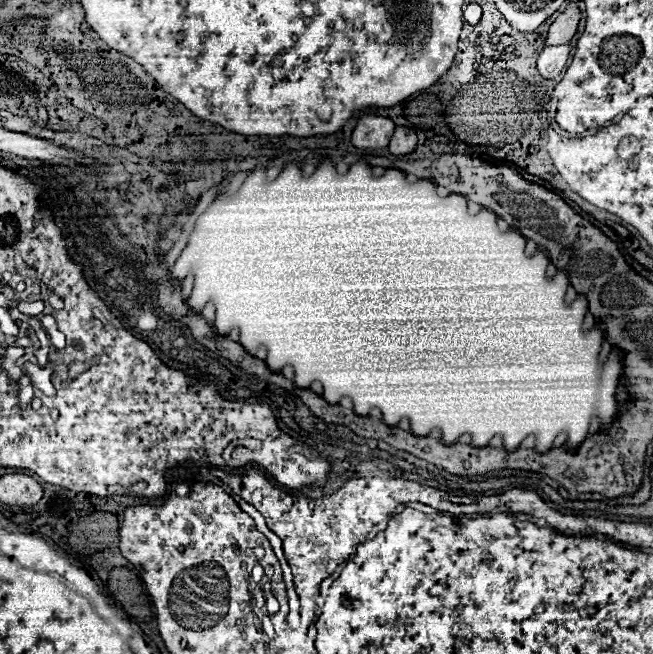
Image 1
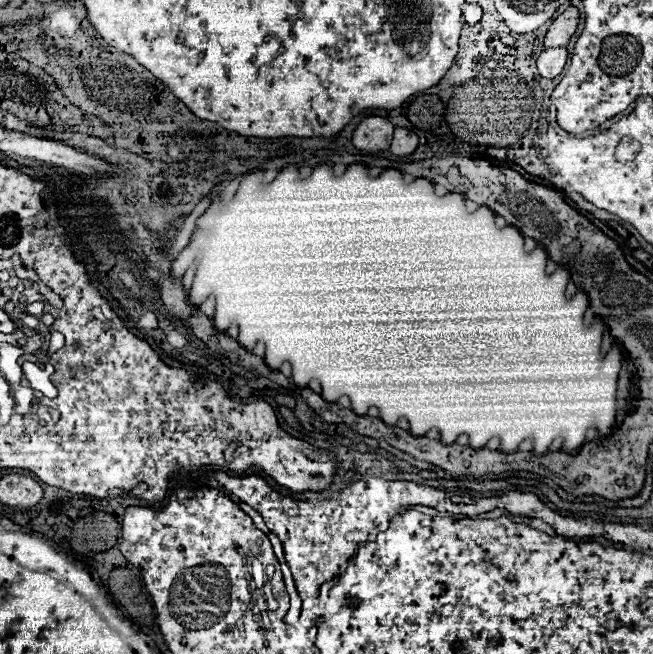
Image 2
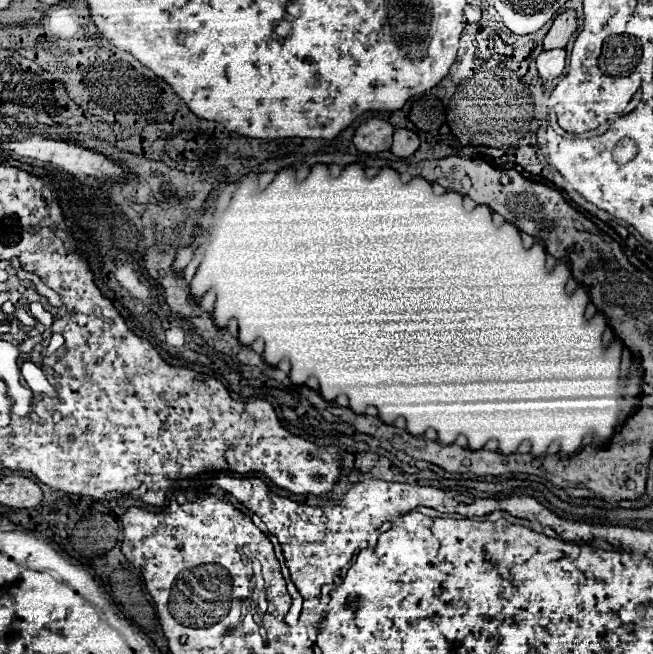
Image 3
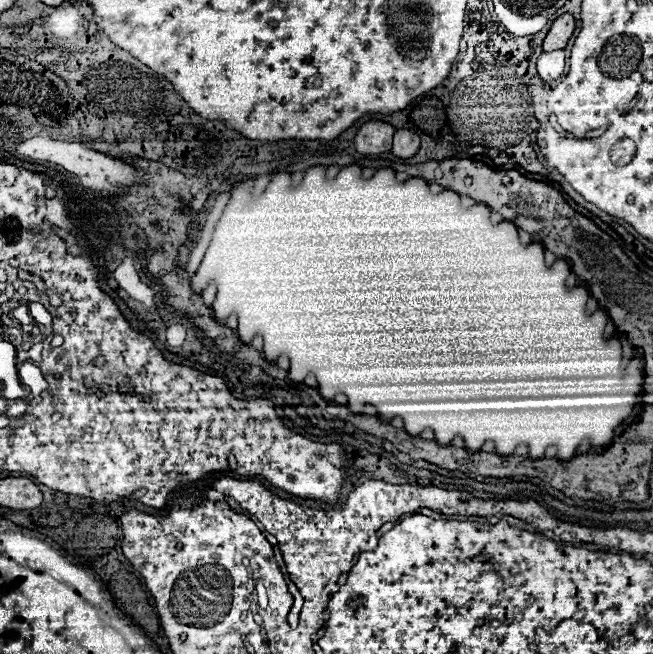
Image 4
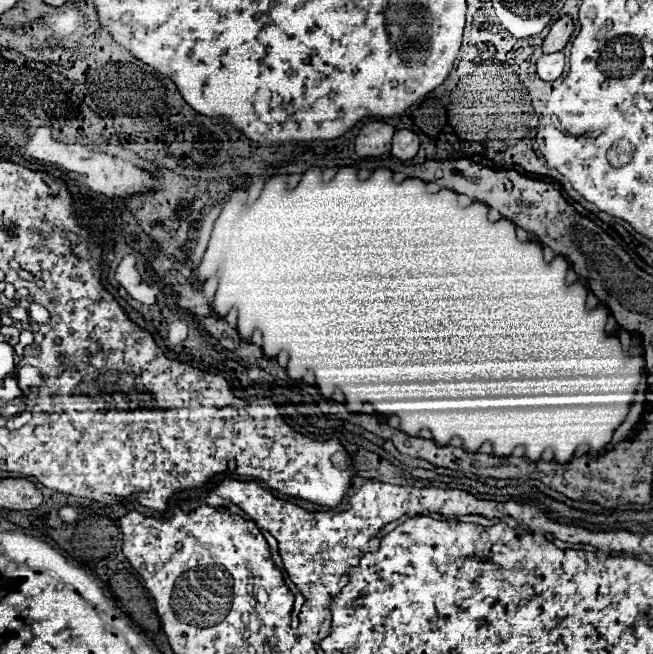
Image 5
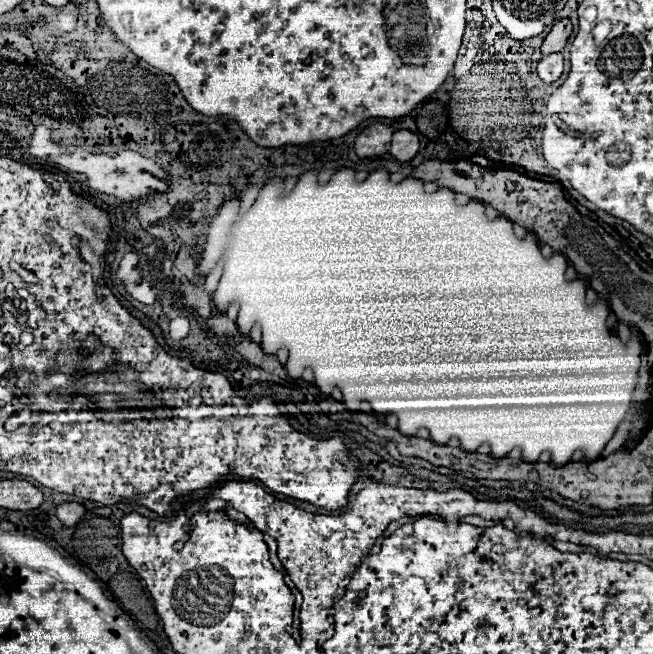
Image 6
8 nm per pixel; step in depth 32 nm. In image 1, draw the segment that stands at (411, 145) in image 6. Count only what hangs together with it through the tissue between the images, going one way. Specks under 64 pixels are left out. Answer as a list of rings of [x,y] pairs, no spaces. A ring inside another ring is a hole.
[[[396,126],[388,150],[390,150],[392,154],[396,154],[396,156],[402,156],[402,154],[414,152],[416,144],[418,144],[418,136],[416,136],[414,130],[404,128],[404,126]]]

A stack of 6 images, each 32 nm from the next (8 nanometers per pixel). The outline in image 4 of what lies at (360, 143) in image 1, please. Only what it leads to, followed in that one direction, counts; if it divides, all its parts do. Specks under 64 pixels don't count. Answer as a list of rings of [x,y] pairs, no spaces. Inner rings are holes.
[[[370,120],[370,122],[362,124],[362,128],[358,130],[358,134],[354,138],[356,152],[358,154],[382,154],[382,152],[388,152],[392,148],[394,132],[396,132],[396,128],[386,124],[386,122]]]

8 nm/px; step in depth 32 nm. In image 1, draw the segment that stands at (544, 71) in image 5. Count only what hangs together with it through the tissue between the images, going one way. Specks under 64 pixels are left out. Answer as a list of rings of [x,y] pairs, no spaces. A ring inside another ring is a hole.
[[[564,44],[564,46],[546,46],[542,50],[542,54],[538,56],[538,72],[540,76],[544,78],[554,78],[562,72],[566,60],[568,60],[568,54],[570,54],[570,46]]]

